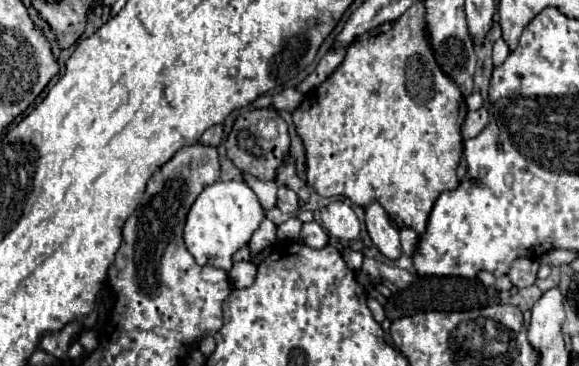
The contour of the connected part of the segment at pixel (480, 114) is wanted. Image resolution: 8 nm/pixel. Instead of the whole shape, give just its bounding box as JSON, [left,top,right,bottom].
[462,108,488,140]

